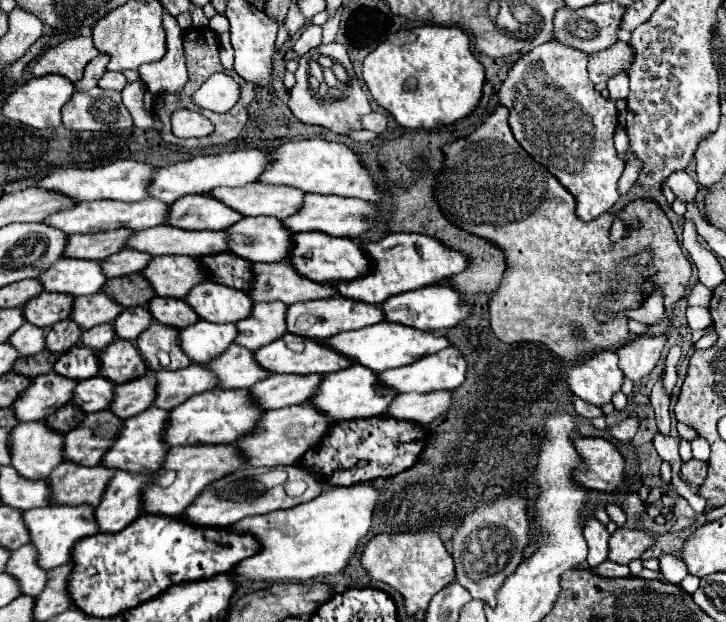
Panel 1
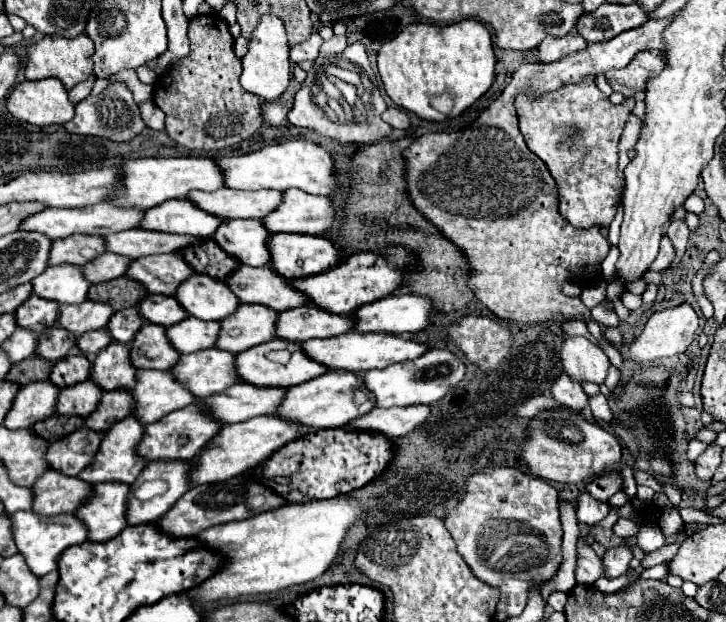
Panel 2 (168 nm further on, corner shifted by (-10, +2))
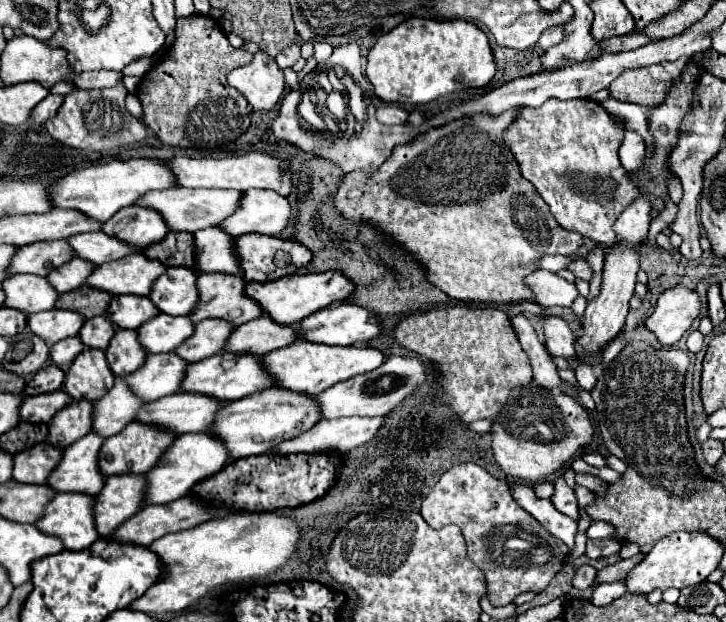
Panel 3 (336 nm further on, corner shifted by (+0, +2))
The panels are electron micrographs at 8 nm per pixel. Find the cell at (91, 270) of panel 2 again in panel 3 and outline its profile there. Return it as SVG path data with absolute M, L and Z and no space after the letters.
M74 256L66 264L62 264L62 266L58 266L58 268L52 270L52 274L48 276L48 284L56 292L64 294L64 292L70 292L70 290L82 286L84 280L88 278L88 274L92 270L94 270L94 266L90 262L84 262L82 258L76 258Z

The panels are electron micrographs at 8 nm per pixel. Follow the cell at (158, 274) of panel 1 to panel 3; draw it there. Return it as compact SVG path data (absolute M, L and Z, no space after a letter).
M142 252L128 254L116 262L96 266L92 274L86 278L86 284L104 290L108 294L136 294L148 296L152 282L164 272L166 268L160 262L152 262L144 258Z

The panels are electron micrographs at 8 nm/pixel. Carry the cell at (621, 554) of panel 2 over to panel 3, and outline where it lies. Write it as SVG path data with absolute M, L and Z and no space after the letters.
M580 566L576 570L576 576L572 580L572 586L584 590L584 588L588 588L594 582L594 576L596 576L596 568L592 568L592 566Z

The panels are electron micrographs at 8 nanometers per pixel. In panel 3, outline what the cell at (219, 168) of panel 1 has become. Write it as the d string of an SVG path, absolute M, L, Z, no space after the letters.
M114 160L98 166L88 166L82 170L74 170L52 184L48 198L52 198L52 206L66 208L66 210L80 210L88 218L96 222L106 222L112 218L120 208L132 206L142 194L160 188L172 188L176 180L172 172L158 160Z

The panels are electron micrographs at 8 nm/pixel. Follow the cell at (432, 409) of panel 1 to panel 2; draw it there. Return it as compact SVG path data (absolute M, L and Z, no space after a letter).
M414 404L404 408L374 408L370 414L356 418L348 428L384 432L390 438L398 438L420 426L430 416L428 404Z

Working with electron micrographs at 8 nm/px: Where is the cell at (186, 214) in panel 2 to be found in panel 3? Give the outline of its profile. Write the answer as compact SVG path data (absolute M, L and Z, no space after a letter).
M128 206L124 210L118 210L102 226L104 234L114 236L120 242L126 242L138 252L140 248L150 246L158 238L164 238L164 234L168 232L168 226L158 212L142 206Z

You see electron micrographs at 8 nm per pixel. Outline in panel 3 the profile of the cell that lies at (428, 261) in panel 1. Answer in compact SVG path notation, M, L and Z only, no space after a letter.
M300 272L300 274L272 280L266 284L248 282L244 286L244 294L248 298L252 298L254 302L258 302L260 308L264 310L264 314L268 314L276 324L284 324L284 326L296 324L296 322L304 320L306 316L310 316L312 312L330 306L332 302L344 302L352 290L354 290L354 284L348 278L344 278L340 272L324 272L324 274Z

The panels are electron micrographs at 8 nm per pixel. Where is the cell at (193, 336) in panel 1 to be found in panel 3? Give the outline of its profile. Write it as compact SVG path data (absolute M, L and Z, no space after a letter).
M158 314L138 328L138 338L148 354L172 352L180 342L192 336L192 330L194 324L186 316Z

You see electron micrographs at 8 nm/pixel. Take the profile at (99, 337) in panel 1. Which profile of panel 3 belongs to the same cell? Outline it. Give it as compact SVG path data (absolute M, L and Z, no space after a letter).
M72 336L72 338L64 338L60 342L56 342L50 348L50 360L56 366L70 366L72 358L76 358L76 354L80 354L82 346L80 346L80 338Z

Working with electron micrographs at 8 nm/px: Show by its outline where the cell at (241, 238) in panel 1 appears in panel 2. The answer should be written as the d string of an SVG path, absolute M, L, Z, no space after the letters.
M240 218L226 220L220 224L216 234L212 236L222 250L238 258L248 266L266 266L270 264L270 248L268 238L270 232L256 218Z

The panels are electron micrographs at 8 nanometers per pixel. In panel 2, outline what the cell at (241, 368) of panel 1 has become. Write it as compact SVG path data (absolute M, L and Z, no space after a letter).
M208 348L192 354L182 354L172 368L174 376L194 390L194 396L206 398L220 394L234 384L240 384L236 372L236 354L220 348Z

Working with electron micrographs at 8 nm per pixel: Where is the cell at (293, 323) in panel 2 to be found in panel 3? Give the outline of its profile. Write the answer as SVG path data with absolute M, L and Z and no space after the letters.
M260 316L232 330L226 340L224 352L230 354L252 354L266 356L272 350L284 348L296 340L296 330L292 326L280 326L270 322L268 316Z

